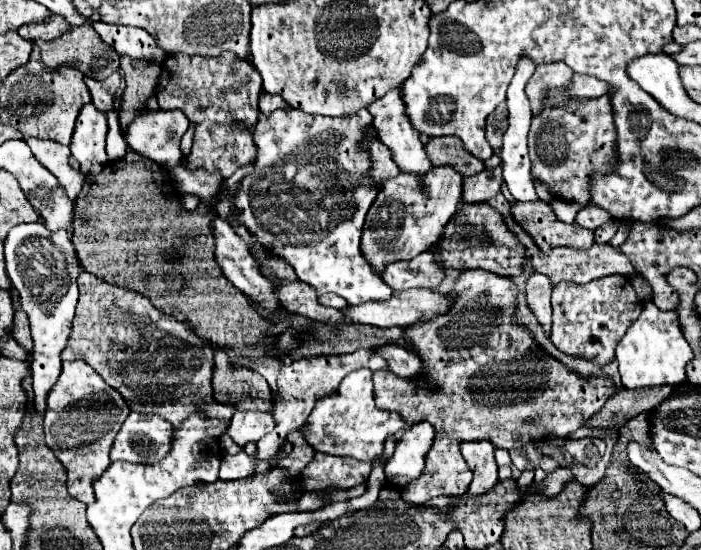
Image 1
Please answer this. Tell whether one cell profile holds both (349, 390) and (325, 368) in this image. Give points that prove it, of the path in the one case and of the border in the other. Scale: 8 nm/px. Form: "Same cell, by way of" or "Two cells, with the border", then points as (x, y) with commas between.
Two cells, with the border (305, 424), (317, 400), (322, 398), (322, 395), (329, 395), (337, 390), (341, 380), (347, 374), (362, 369), (372, 371)

